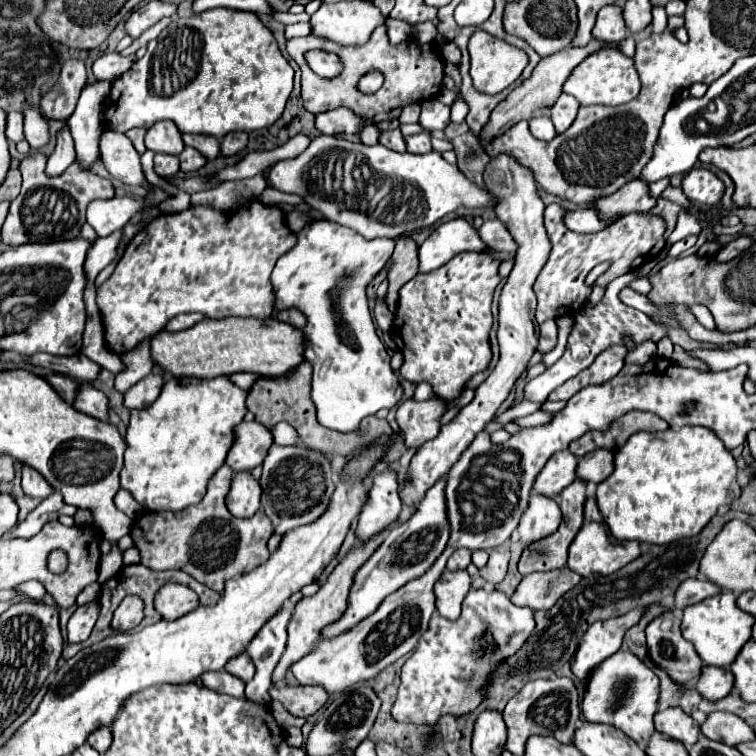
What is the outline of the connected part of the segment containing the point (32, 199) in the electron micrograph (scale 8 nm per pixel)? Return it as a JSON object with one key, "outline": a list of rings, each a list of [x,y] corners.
{"outline":[[[40,151],[28,153],[22,163],[22,191],[10,203],[8,217],[2,225],[2,243],[4,245],[24,245],[24,243],[48,243],[76,239],[80,227],[86,223],[86,207],[94,199],[112,199],[114,185],[108,179],[98,177],[92,171],[82,171],[78,163],[70,165],[70,171],[64,171],[60,177],[46,177],[46,155]]]}

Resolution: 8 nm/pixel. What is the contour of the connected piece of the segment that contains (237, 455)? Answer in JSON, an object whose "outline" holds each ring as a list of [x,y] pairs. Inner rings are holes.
{"outline":[[[250,421],[242,423],[234,431],[234,447],[230,447],[226,463],[238,473],[244,469],[254,469],[262,465],[270,445],[272,445],[272,435],[262,423]]]}

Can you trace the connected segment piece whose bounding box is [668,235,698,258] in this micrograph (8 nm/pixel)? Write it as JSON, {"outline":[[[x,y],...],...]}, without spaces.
{"outline":[[[690,235],[671,245],[668,256],[670,258],[679,257],[683,252],[690,249],[696,243],[697,237],[698,236],[696,235]]]}

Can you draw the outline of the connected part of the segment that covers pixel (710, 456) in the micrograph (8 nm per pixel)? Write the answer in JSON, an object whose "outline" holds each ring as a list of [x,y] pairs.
{"outline":[[[682,427],[662,433],[634,433],[624,447],[616,451],[614,473],[598,483],[596,499],[604,523],[618,541],[634,539],[650,545],[666,545],[682,537],[694,537],[718,513],[720,507],[730,505],[740,497],[738,469],[732,453],[708,427]]]}

